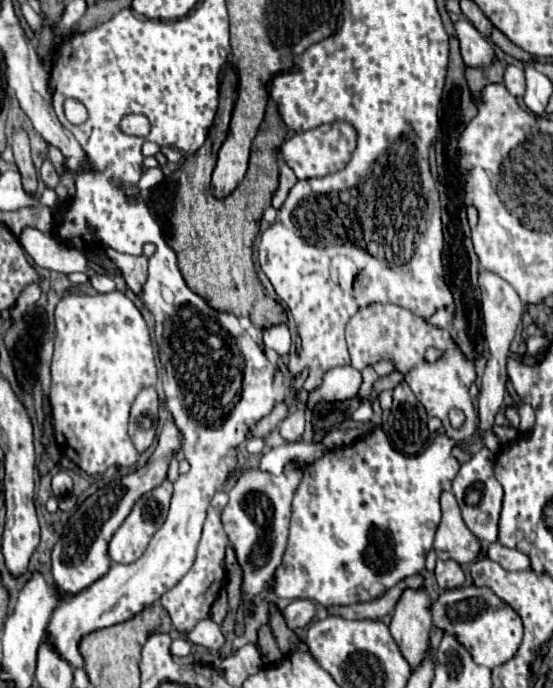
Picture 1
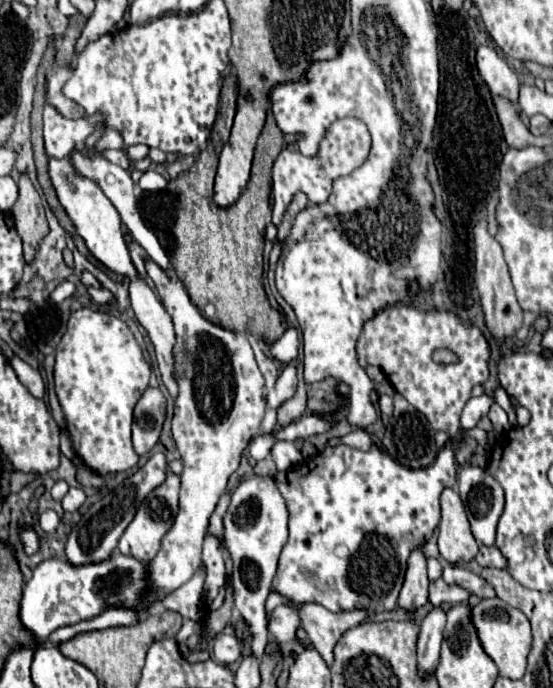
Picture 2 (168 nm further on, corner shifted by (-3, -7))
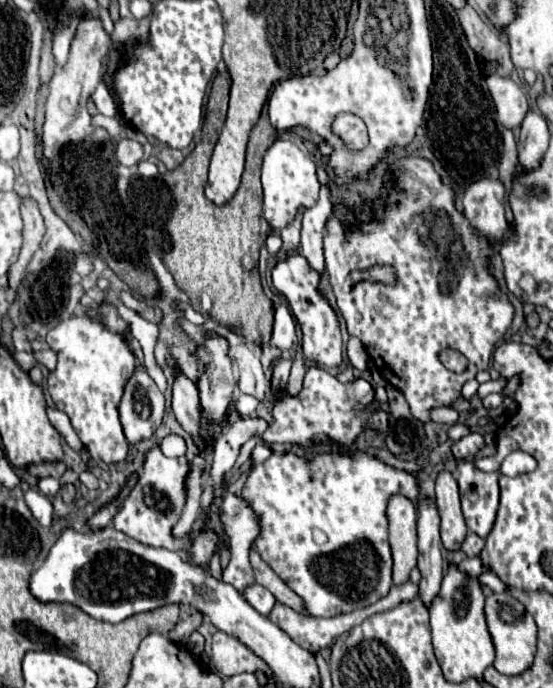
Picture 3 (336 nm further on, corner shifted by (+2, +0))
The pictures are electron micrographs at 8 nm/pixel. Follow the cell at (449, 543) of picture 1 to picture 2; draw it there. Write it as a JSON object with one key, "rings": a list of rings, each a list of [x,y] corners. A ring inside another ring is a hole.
{"rings":[[[445,488],[441,492],[439,552],[449,564],[471,562],[479,552],[479,546],[469,530],[465,506],[455,488]]]}

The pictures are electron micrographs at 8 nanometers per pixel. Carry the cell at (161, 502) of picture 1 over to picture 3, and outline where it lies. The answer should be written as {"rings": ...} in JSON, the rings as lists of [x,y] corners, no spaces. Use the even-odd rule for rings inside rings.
{"rings":[[[154,445],[148,455],[146,463],[140,471],[138,483],[122,503],[118,515],[114,517],[112,525],[128,535],[134,541],[140,541],[142,545],[150,547],[165,548],[169,550],[184,550],[191,555],[192,561],[197,565],[207,565],[214,553],[218,540],[217,534],[208,527],[203,527],[197,537],[176,539],[172,537],[172,525],[178,521],[182,507],[184,507],[184,473],[188,473],[188,461],[186,457],[180,459],[168,459],[162,455],[158,445]]]}

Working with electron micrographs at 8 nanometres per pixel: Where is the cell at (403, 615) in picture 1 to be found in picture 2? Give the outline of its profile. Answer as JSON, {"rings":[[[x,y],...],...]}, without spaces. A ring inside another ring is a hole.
{"rings":[[[413,548],[407,560],[407,574],[399,594],[399,606],[403,610],[417,610],[427,604],[427,570],[425,570],[425,556],[421,548]]]}

